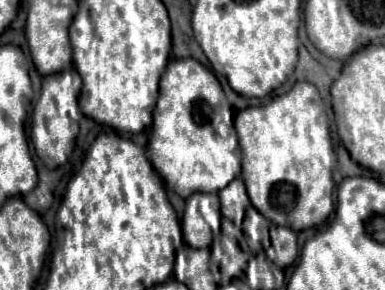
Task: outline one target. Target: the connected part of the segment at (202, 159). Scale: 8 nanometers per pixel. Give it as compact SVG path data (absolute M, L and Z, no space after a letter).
M194 58L170 60L160 78L160 96L154 108L148 160L166 182L166 186L182 198L188 198L194 192L218 192L240 176L242 154L238 148L238 136L232 126L232 108L226 104L218 78Z

